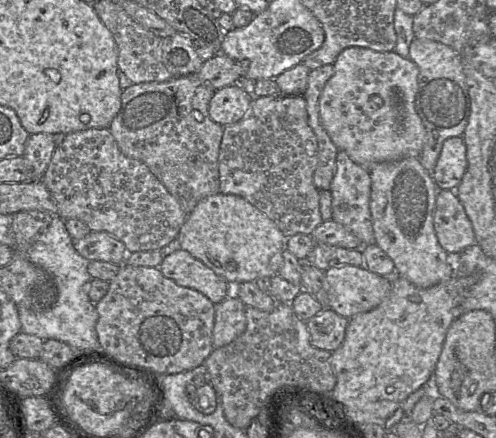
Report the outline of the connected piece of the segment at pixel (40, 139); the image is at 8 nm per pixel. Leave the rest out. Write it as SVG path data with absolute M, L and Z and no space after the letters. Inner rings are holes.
M36 133L28 136L22 156L31 167L30 181L41 181L55 148L53 134Z

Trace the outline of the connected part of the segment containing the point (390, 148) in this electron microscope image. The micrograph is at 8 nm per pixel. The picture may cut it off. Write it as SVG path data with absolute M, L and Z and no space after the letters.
M364 47L344 49L333 63L334 75L326 82L319 99L320 121L334 145L356 164L368 170L375 164L419 156L426 131L415 109L419 69L395 51L378 52Z

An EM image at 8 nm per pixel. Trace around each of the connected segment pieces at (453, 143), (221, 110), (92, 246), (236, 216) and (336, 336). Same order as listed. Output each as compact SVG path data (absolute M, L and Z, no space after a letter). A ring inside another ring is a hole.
M462 137L444 141L432 177L439 190L455 190L467 168L466 145Z
M249 82L223 87L209 103L209 116L222 127L235 124L247 115L253 99Z
M90 232L84 238L73 239L75 250L89 261L104 261L121 265L128 254L123 242L107 232Z
M221 192L197 204L187 215L177 239L182 250L189 252L233 286L277 275L283 266L283 250L287 241L277 225L250 202L240 196Z
M330 308L323 309L306 322L313 347L330 352L342 344L349 319L337 314Z

